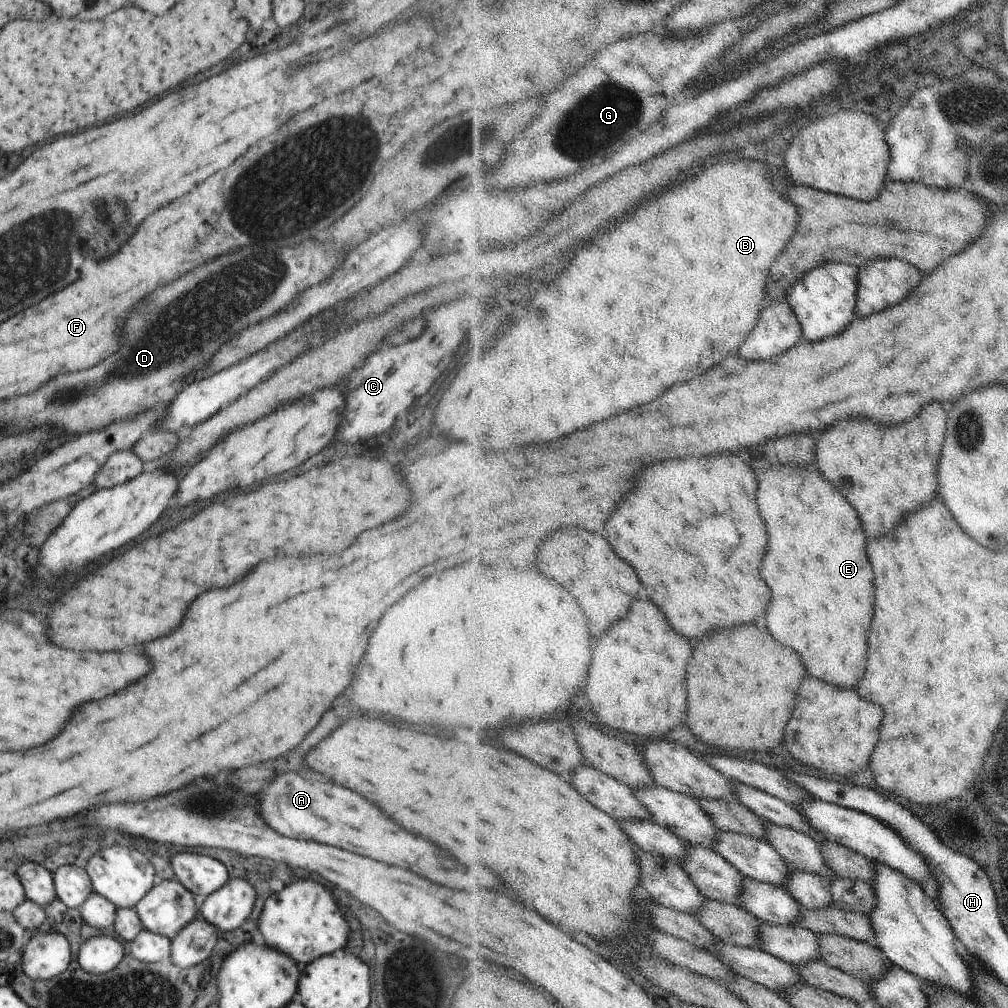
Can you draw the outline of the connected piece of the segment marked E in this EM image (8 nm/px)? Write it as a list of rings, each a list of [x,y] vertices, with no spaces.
[[[774,466],[760,480],[760,508],[770,528],[770,556],[762,576],[774,588],[768,624],[774,636],[802,652],[812,676],[842,688],[856,688],[868,668],[868,630],[874,618],[876,572],[868,558],[868,532],[850,500],[816,466]]]

